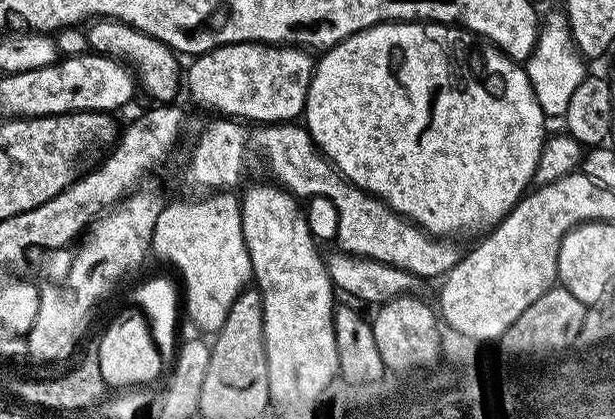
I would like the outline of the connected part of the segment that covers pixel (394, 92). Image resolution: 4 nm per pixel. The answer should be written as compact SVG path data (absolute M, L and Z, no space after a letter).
M383 22L380 26L361 30L359 34L336 43L317 59L304 111L304 125L314 137L318 149L350 183L382 199L390 209L422 227L431 236L458 236L454 234L474 230L477 226L493 228L515 209L534 182L542 145L548 137L546 123L548 117L537 102L525 65L514 62L505 52L497 46L491 46L477 34L471 34L454 24L440 22Z

